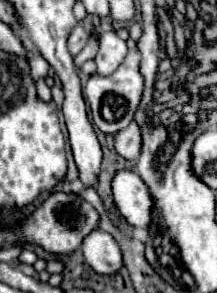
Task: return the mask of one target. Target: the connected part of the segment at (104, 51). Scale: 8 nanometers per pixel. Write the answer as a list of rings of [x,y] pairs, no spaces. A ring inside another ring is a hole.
[[[108,31],[100,35],[100,51],[96,57],[98,75],[110,75],[114,73],[126,55],[126,41],[122,41],[116,31]]]

